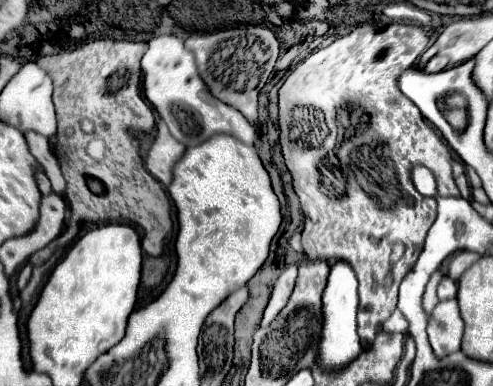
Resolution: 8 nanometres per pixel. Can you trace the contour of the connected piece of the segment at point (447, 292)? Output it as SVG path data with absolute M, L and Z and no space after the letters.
M444 277L442 283L438 285L438 297L440 297L440 301L456 297L456 283L450 277Z

